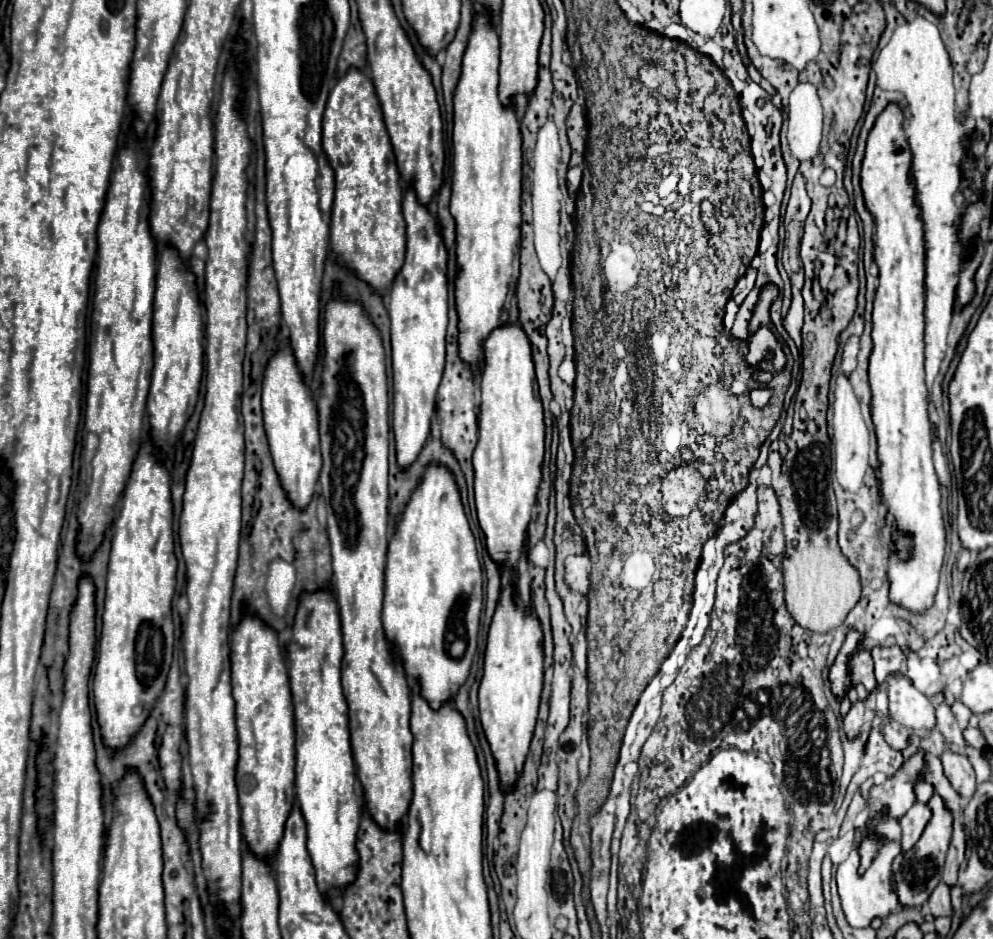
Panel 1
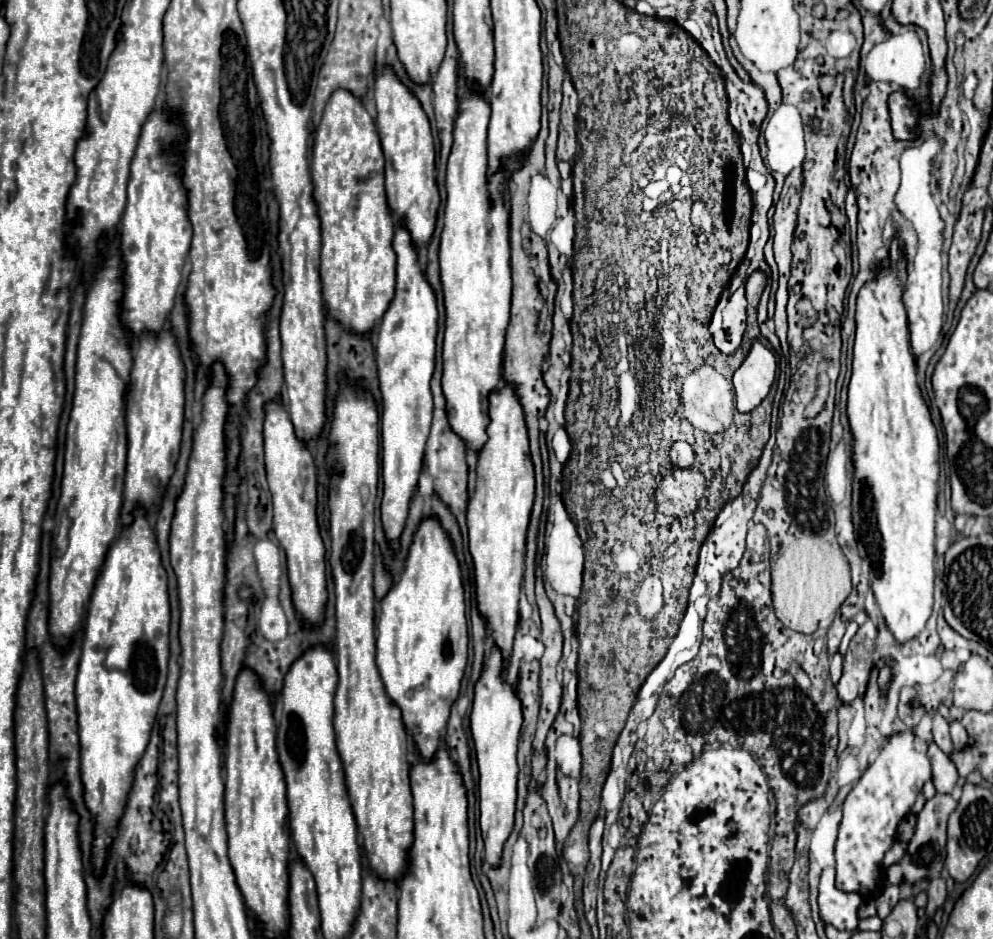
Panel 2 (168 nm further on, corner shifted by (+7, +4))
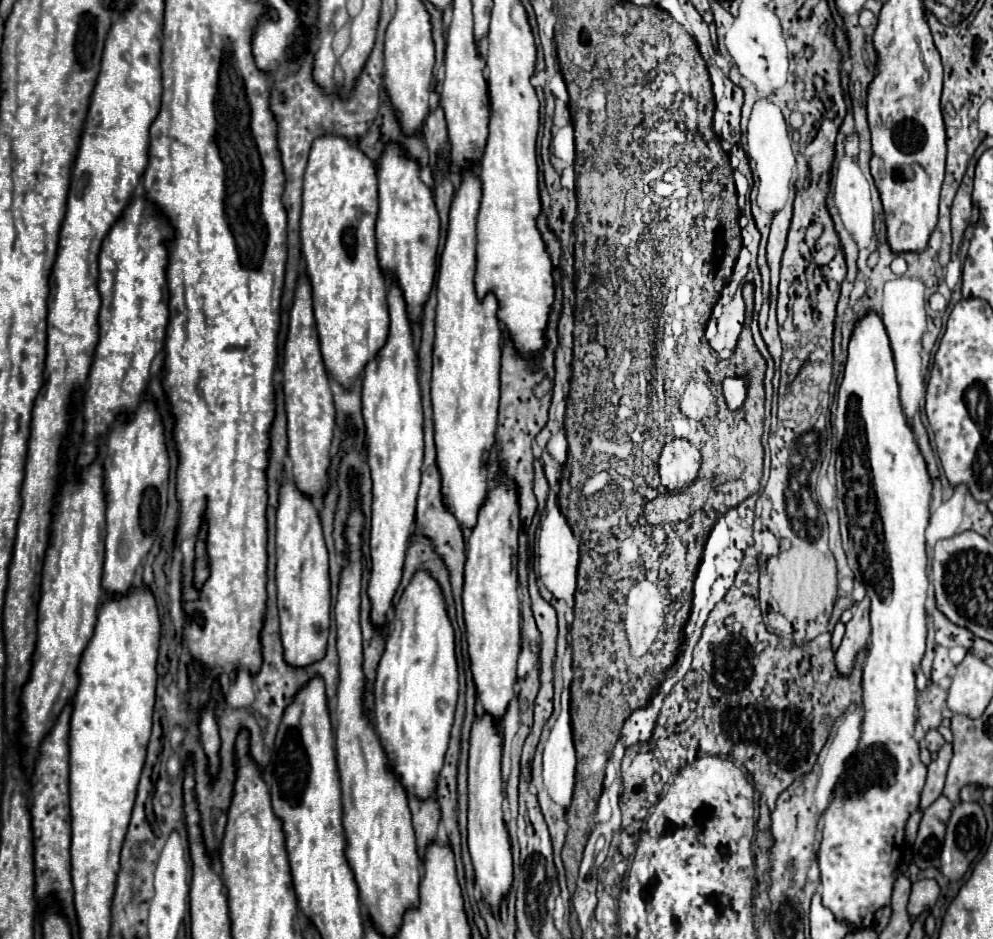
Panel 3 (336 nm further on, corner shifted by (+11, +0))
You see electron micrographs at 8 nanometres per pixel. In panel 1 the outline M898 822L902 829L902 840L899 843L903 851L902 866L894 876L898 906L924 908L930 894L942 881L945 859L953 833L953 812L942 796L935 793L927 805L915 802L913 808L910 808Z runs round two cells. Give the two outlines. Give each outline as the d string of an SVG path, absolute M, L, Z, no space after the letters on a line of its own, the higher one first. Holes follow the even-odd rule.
M937 793L932 795L927 806L931 811L930 821L926 824L926 829L922 832L918 842L910 850L903 851L902 866L894 876L895 886L897 886L897 901L900 907L924 908L930 894L942 881L945 859L953 833L953 812L950 811L942 796Z
M915 802L913 808L906 812L902 819L898 820L901 830L902 851L910 850L918 842L922 832L926 829L926 824L930 821L931 811L926 804Z

